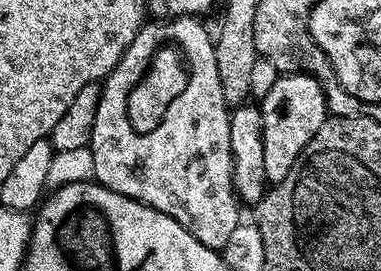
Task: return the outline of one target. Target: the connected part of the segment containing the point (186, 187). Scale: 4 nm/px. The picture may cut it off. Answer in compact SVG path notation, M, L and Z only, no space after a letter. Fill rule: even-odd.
M177 16L176 19L165 22L143 23L118 65L101 85L100 102L96 106L96 122L92 122L88 147L92 162L96 162L94 180L97 183L103 184L108 190L116 190L116 194L124 194L147 208L160 210L162 215L172 217L192 240L204 242L204 246L220 250L224 242L228 242L232 230L236 230L236 226L243 219L243 209L234 192L234 155L232 142L228 142L231 109L224 98L220 74L216 70L212 32L202 22L192 16ZM161 44L175 44L179 54L186 56L186 64L182 60L176 64L180 72L186 68L186 85L179 92L172 92L167 96L166 105L159 110L158 118L152 124L140 126L130 109L130 103L134 100L134 91L142 91L151 80L154 74L154 56L161 54Z

